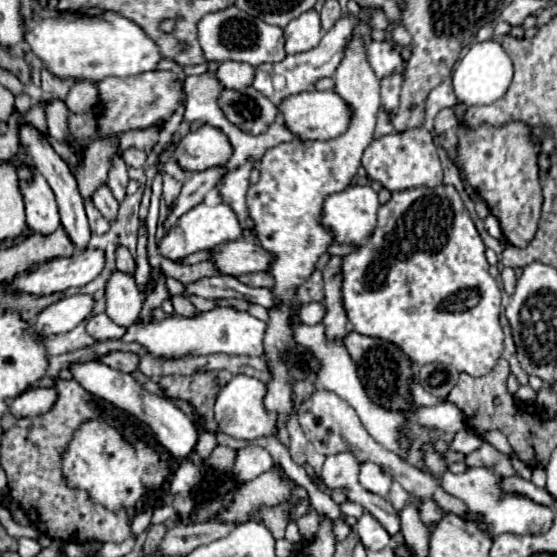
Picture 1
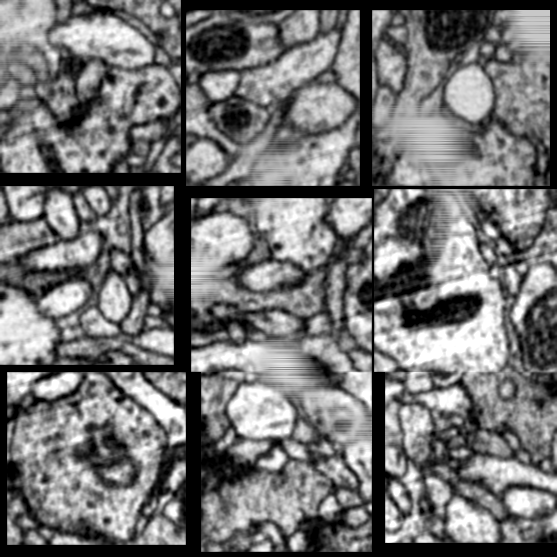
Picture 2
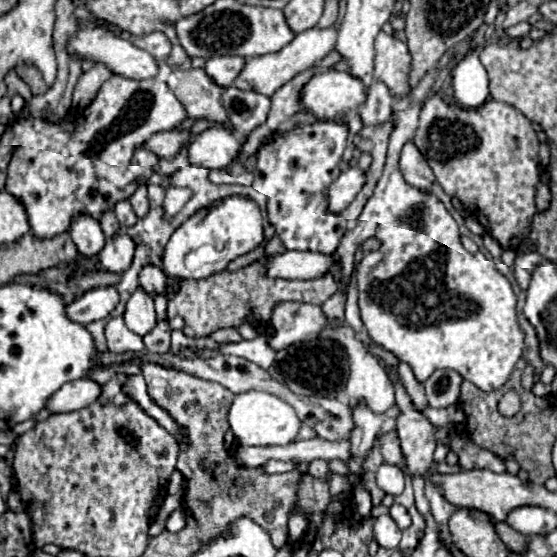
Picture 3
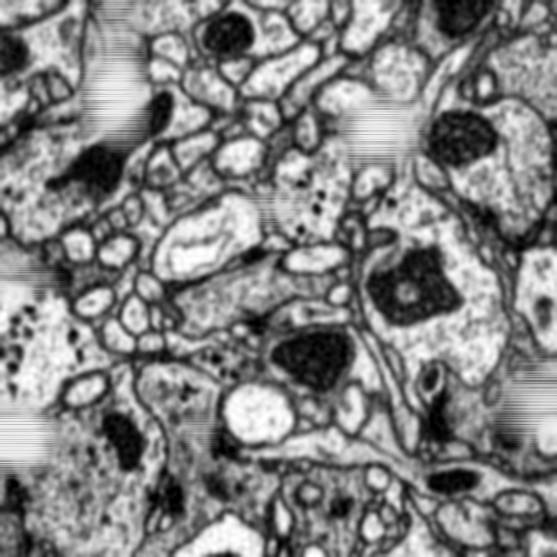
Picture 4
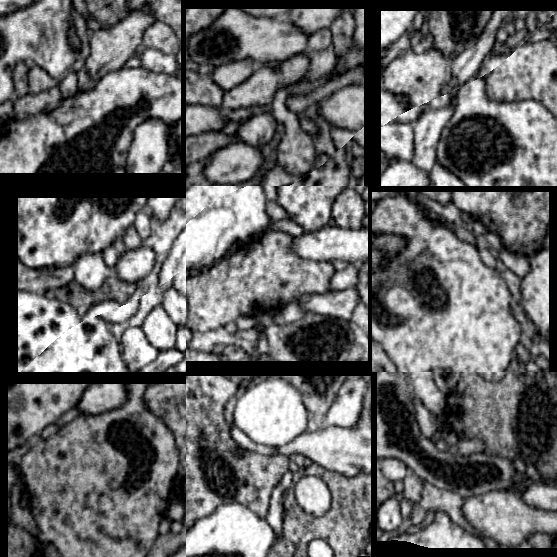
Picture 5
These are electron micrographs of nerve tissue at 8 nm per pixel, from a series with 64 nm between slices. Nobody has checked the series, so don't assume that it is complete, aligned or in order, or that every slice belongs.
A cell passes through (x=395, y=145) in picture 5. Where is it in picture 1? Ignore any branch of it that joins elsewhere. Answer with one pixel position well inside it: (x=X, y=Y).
(x=390, y=91)

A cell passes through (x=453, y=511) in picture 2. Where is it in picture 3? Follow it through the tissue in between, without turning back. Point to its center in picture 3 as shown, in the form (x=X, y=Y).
(x=474, y=533)

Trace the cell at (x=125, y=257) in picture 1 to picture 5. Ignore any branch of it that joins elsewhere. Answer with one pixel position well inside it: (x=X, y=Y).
(x=179, y=308)

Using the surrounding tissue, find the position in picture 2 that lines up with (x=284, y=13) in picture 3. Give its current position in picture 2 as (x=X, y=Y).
(x=283, y=25)

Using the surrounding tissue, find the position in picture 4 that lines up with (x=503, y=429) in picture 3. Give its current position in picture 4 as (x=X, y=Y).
(x=485, y=419)

